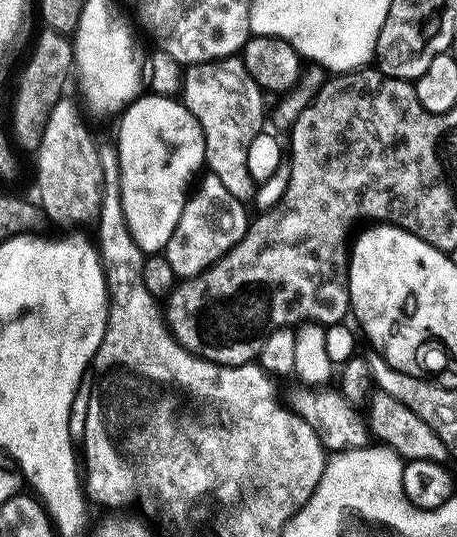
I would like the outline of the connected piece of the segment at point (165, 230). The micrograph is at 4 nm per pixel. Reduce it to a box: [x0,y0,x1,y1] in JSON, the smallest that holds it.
[117,93,206,255]

